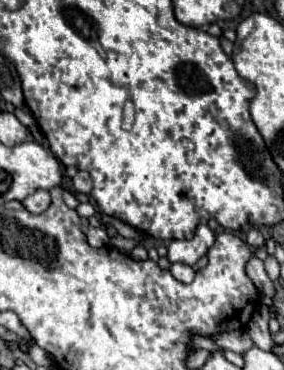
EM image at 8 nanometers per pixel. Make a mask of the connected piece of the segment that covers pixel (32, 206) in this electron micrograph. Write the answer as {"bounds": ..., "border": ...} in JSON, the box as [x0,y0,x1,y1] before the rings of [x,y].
{"bounds":[23,189,51,215],"border":[[[45,189],[35,191],[33,195],[29,195],[29,197],[23,201],[25,209],[27,209],[29,213],[35,213],[35,215],[43,213],[43,211],[49,207],[49,203],[51,203],[51,197],[49,197],[49,191],[45,191]]]}

